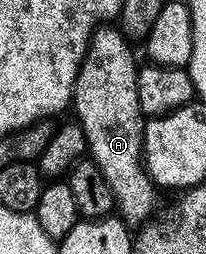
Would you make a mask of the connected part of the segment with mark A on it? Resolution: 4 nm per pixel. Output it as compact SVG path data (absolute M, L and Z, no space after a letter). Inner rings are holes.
M118 27L96 28L75 79L73 112L75 108L74 119L85 130L90 159L95 161L101 174L105 174L105 182L109 182L113 190L118 215L128 225L139 226L152 215L157 186L147 175L143 162L145 117L137 102L139 68L130 47Z

